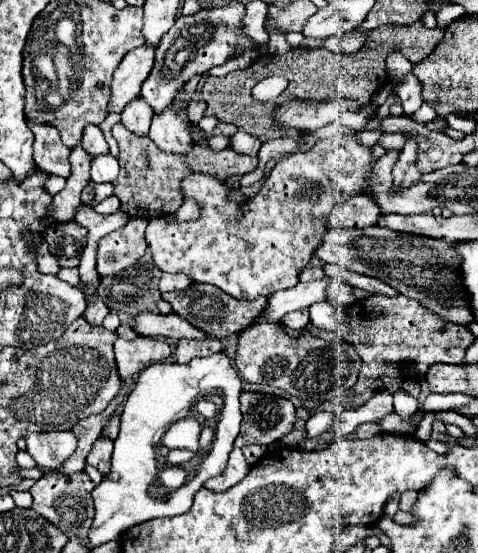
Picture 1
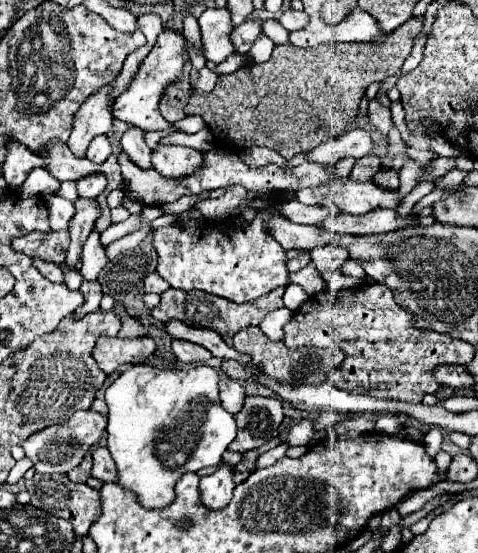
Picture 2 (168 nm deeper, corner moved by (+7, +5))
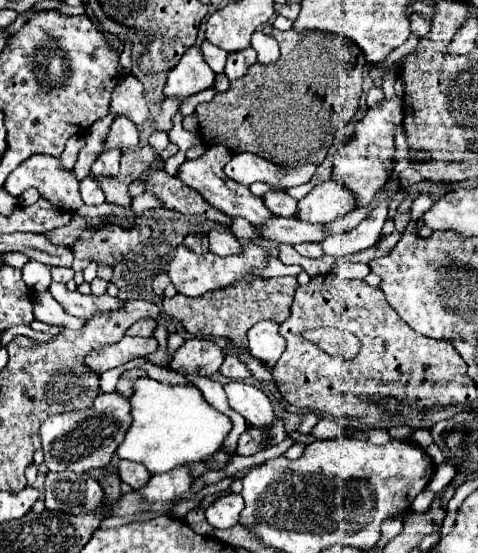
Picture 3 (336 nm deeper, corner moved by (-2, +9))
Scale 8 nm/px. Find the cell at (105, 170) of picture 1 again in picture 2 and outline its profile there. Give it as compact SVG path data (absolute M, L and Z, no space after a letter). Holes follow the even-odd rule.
M104 174L86 176L84 180L76 182L76 188L80 198L98 198L98 194L106 188L106 176Z

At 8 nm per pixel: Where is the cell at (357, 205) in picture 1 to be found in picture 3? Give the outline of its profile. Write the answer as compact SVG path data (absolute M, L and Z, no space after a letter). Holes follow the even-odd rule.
M267 192L263 196L267 208L271 208L271 212L275 216L281 216L281 218L295 218L299 208L297 208L297 202L287 194L287 192Z

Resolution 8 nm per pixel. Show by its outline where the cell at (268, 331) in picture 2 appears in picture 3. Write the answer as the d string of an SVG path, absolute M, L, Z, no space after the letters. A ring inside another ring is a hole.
M263 320L255 324L247 332L247 336L249 336L247 350L259 360L263 360L267 366L275 366L285 350L285 338L279 332L279 324L273 320Z

